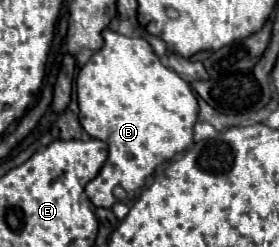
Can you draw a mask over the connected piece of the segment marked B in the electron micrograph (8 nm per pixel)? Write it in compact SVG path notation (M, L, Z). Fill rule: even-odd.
M106 29L102 37L102 49L98 49L78 71L76 91L82 127L90 137L108 143L108 161L104 163L100 173L86 185L86 195L96 207L112 207L116 203L112 195L112 189L116 185L122 185L132 197L160 163L172 159L176 153L192 145L192 131L194 123L198 121L198 99L190 85L176 71L160 63L146 39L120 35L110 29Z

